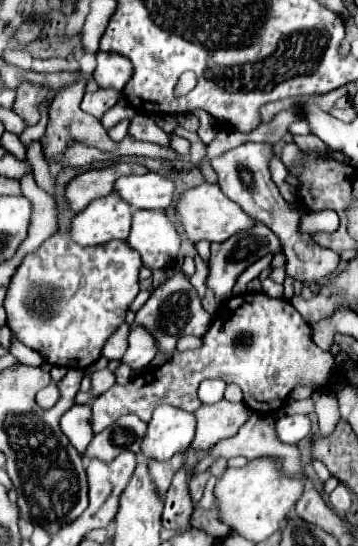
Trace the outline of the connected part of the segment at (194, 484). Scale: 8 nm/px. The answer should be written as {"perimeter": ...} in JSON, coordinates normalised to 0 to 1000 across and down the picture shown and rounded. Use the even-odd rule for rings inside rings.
{"perimeter":[[[570,864],[570,868],[553,868],[553,872],[536,875],[536,883],[531,883],[531,905],[536,905],[536,919],[542,919],[542,923],[564,912],[570,890],[575,890],[575,883],[581,883],[587,872],[592,872],[587,864]]]}

